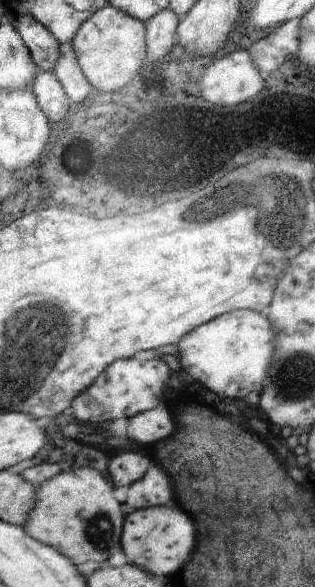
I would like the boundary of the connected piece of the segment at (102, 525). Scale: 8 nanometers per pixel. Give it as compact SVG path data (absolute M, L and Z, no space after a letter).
M80 465L78 469L72 467L58 473L36 489L36 503L24 529L34 539L64 551L76 565L86 561L106 561L116 551L124 549L122 535L126 513L122 503L118 503L114 489L116 485L108 473L102 473L96 467Z

